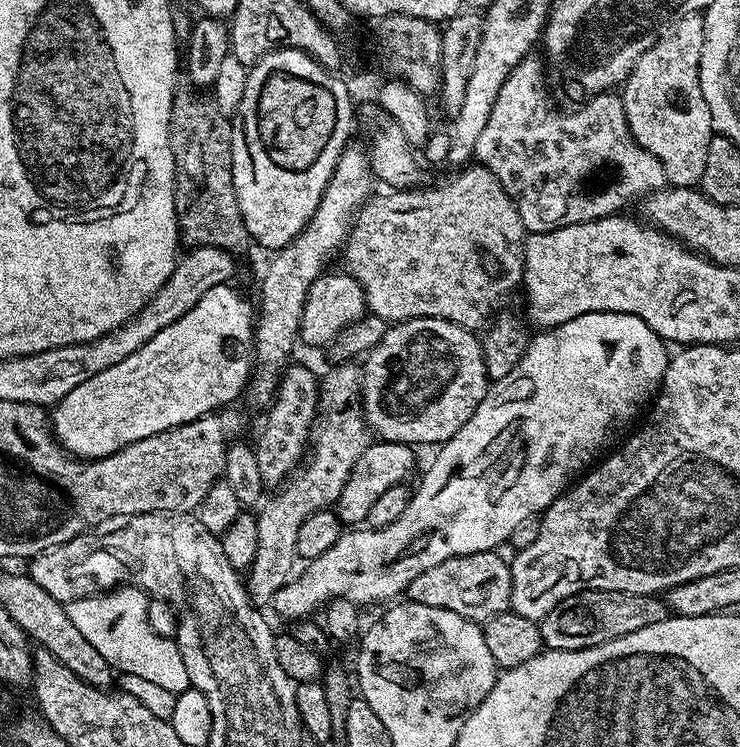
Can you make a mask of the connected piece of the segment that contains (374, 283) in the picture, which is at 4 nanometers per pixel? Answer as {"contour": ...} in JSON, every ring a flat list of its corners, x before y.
{"contour":[[468,166,461,172,464,173,454,177,449,184,444,184,441,188,421,187,419,190,392,190,387,193,389,196,373,195,356,213,346,241,347,271,364,287,364,303,371,315,373,312,378,319,388,320,384,322,399,322,414,318,442,318,469,330,480,330,489,323,490,317,501,307,500,299,510,295,515,288,517,291,521,287,524,278,526,229,522,218,518,218,515,200,510,194,506,194,506,190,502,190,502,186,496,181,494,174,490,174,488,168]]}

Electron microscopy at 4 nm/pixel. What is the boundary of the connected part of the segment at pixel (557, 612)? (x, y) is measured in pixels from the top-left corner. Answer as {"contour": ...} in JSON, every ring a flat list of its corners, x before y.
{"contour":[[587,588,584,592,570,594,570,598,562,598,562,602,558,602,558,606,554,606,554,610,550,610,550,614,543,616,538,623,543,647,553,652,565,652,593,648,614,638,634,634,634,630,654,626,654,622,667,620,669,615,668,605,659,595,643,596,633,592]]}

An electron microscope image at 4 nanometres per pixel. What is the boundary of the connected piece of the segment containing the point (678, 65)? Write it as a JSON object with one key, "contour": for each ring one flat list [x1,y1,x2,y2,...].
{"contour":[[699,12,682,18,663,38,634,66,634,70,622,85,622,99,626,110,626,122,633,138,662,164,667,183,678,188,690,188,699,185,702,170,706,170,706,150,714,135,710,106,702,98,700,85,700,59,704,41,704,18]]}

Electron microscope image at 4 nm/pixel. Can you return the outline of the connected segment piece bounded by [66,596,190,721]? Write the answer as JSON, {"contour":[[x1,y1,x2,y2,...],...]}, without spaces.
{"contour":[[94,596,71,600,67,604,70,622,86,637,86,642,106,658,117,673,126,675,118,680,119,691,130,694,154,714,154,718,171,721,177,694,189,691,186,662,182,662,175,639,159,636,150,626,143,603,124,600,113,612,96,612,101,601]]}

